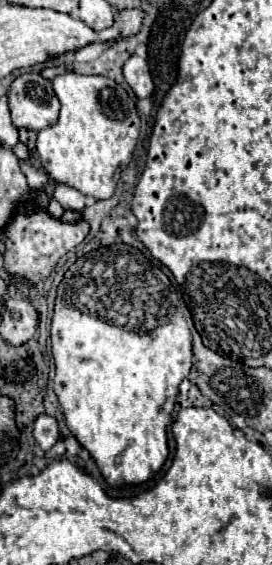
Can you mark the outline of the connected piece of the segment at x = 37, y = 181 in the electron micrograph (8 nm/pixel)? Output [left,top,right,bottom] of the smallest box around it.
[19,160,48,190]

